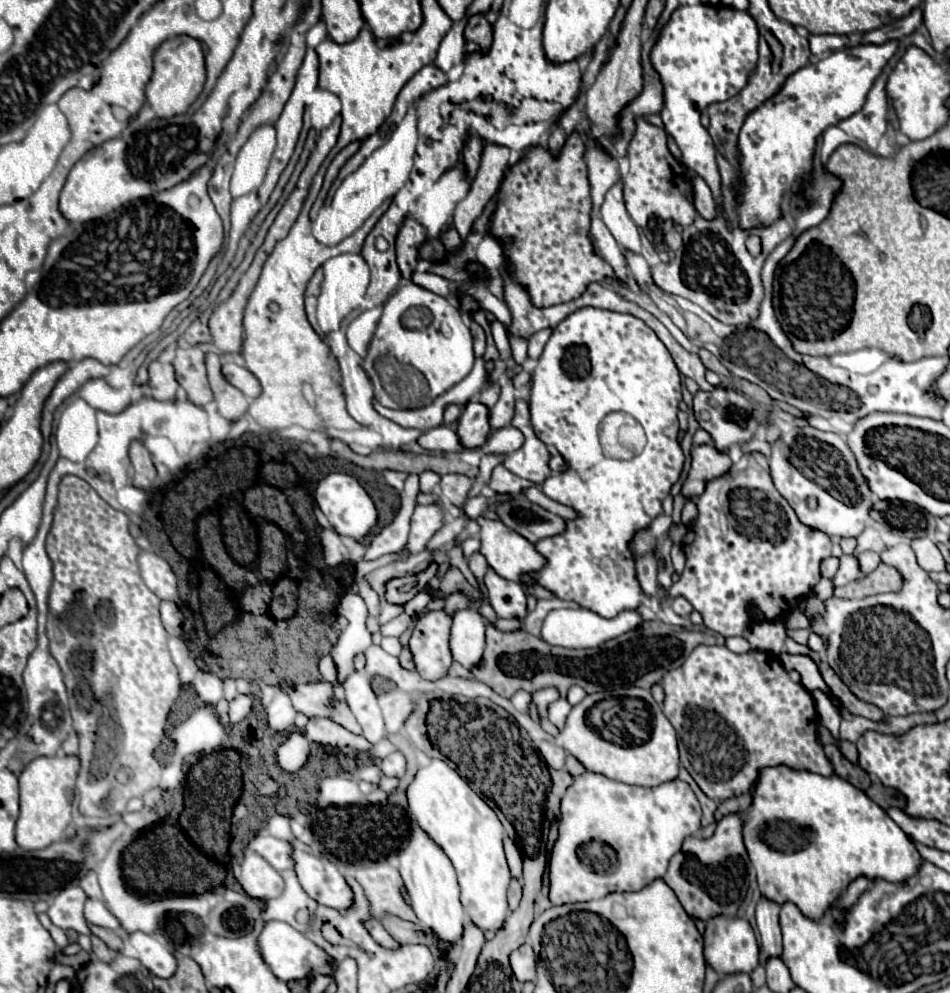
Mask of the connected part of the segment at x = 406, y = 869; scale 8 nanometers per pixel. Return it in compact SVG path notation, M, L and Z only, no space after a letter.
M415 826L411 840L409 840L407 848L403 850L399 872L401 872L401 878L409 892L411 908L413 908L415 916L427 928L431 928L439 940L447 942L447 948L443 948L443 950L439 948L439 952L437 952L443 960L447 960L447 952L453 946L457 946L457 942L463 936L463 928L465 928L465 912L459 902L459 884L457 884L453 864L449 862L445 852L419 826Z

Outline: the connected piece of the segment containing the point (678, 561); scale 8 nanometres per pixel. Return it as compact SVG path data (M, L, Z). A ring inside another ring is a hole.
M675 544L675 546L673 546L673 550L671 550L671 558L673 558L675 572L677 572L677 574L681 574L681 572L683 572L683 568L685 568L685 554L683 554L683 550L681 550L681 546L679 546L679 544Z

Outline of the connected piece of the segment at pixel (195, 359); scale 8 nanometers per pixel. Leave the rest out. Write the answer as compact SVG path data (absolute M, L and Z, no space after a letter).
M199 346L187 350L177 348L173 368L179 386L187 392L187 398L195 406L207 406L213 400L213 392L209 388L205 372L205 354L201 352Z

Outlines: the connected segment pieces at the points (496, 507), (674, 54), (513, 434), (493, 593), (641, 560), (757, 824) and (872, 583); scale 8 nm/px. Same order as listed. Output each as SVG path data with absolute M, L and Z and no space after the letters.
M511 498L505 502L495 502L491 510L497 514L497 518L521 534L529 542L537 542L547 536L561 534L565 530L565 520L557 514L551 514L543 510L541 506L525 500L525 498Z
M697 4L697 6L681 6L673 12L671 22L663 28L659 42L655 44L655 48L651 52L651 62L653 62L655 70L659 72L663 88L665 88L665 104L661 110L665 132L675 138L677 146L681 148L685 164L689 168L693 168L707 182L707 186L713 192L713 200L715 200L717 208L723 212L725 220L727 220L727 216L725 216L723 198L721 198L721 174L719 174L719 168L715 162L715 146L713 146L709 132L699 122L699 114L705 106L709 106L713 102L723 102L723 100L735 96L747 84L749 74L755 70L755 64L757 64L757 40L759 40L757 24L747 12L727 8L727 6Z
M513 426L499 428L481 446L481 452L483 454L511 454L523 446L523 440L525 438L517 428L513 428Z
M491 568L485 574L485 586L489 590L489 602L495 608L499 618L517 618L523 620L527 616L525 592L521 584L509 582L497 576Z
M653 550L637 558L637 578L645 594L649 596L657 594L657 558Z
M787 766L763 768L759 772L753 808L745 814L743 836L749 858L757 870L761 894L777 904L793 902L807 918L813 920L819 920L857 876L901 882L913 876L921 864L921 854L913 840L863 790L837 776L825 778L821 774L791 770Z
M879 564L869 576L863 580L849 582L845 586L835 588L835 596L839 598L865 598L881 592L897 592L901 588L901 576L893 566Z

